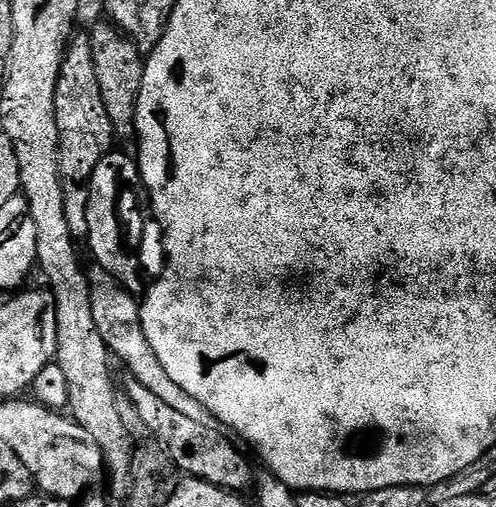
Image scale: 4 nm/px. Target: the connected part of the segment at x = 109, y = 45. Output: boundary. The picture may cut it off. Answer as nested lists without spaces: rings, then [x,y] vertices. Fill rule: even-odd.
[[[110,22],[99,23],[89,32],[91,56],[97,73],[97,81],[103,90],[105,109],[116,136],[131,135],[135,122],[135,106],[143,80],[144,52],[140,51],[118,27]]]

